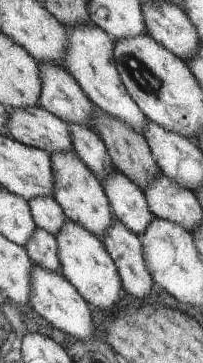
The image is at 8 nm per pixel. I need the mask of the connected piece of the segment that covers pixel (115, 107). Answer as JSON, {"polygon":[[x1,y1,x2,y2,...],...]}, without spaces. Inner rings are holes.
{"polygon":[[94,23,68,26,69,43,65,54,64,67,82,89,86,98,100,111,114,117,135,133,144,134,147,118,140,107,130,98,115,63,115,43,102,29]]}

